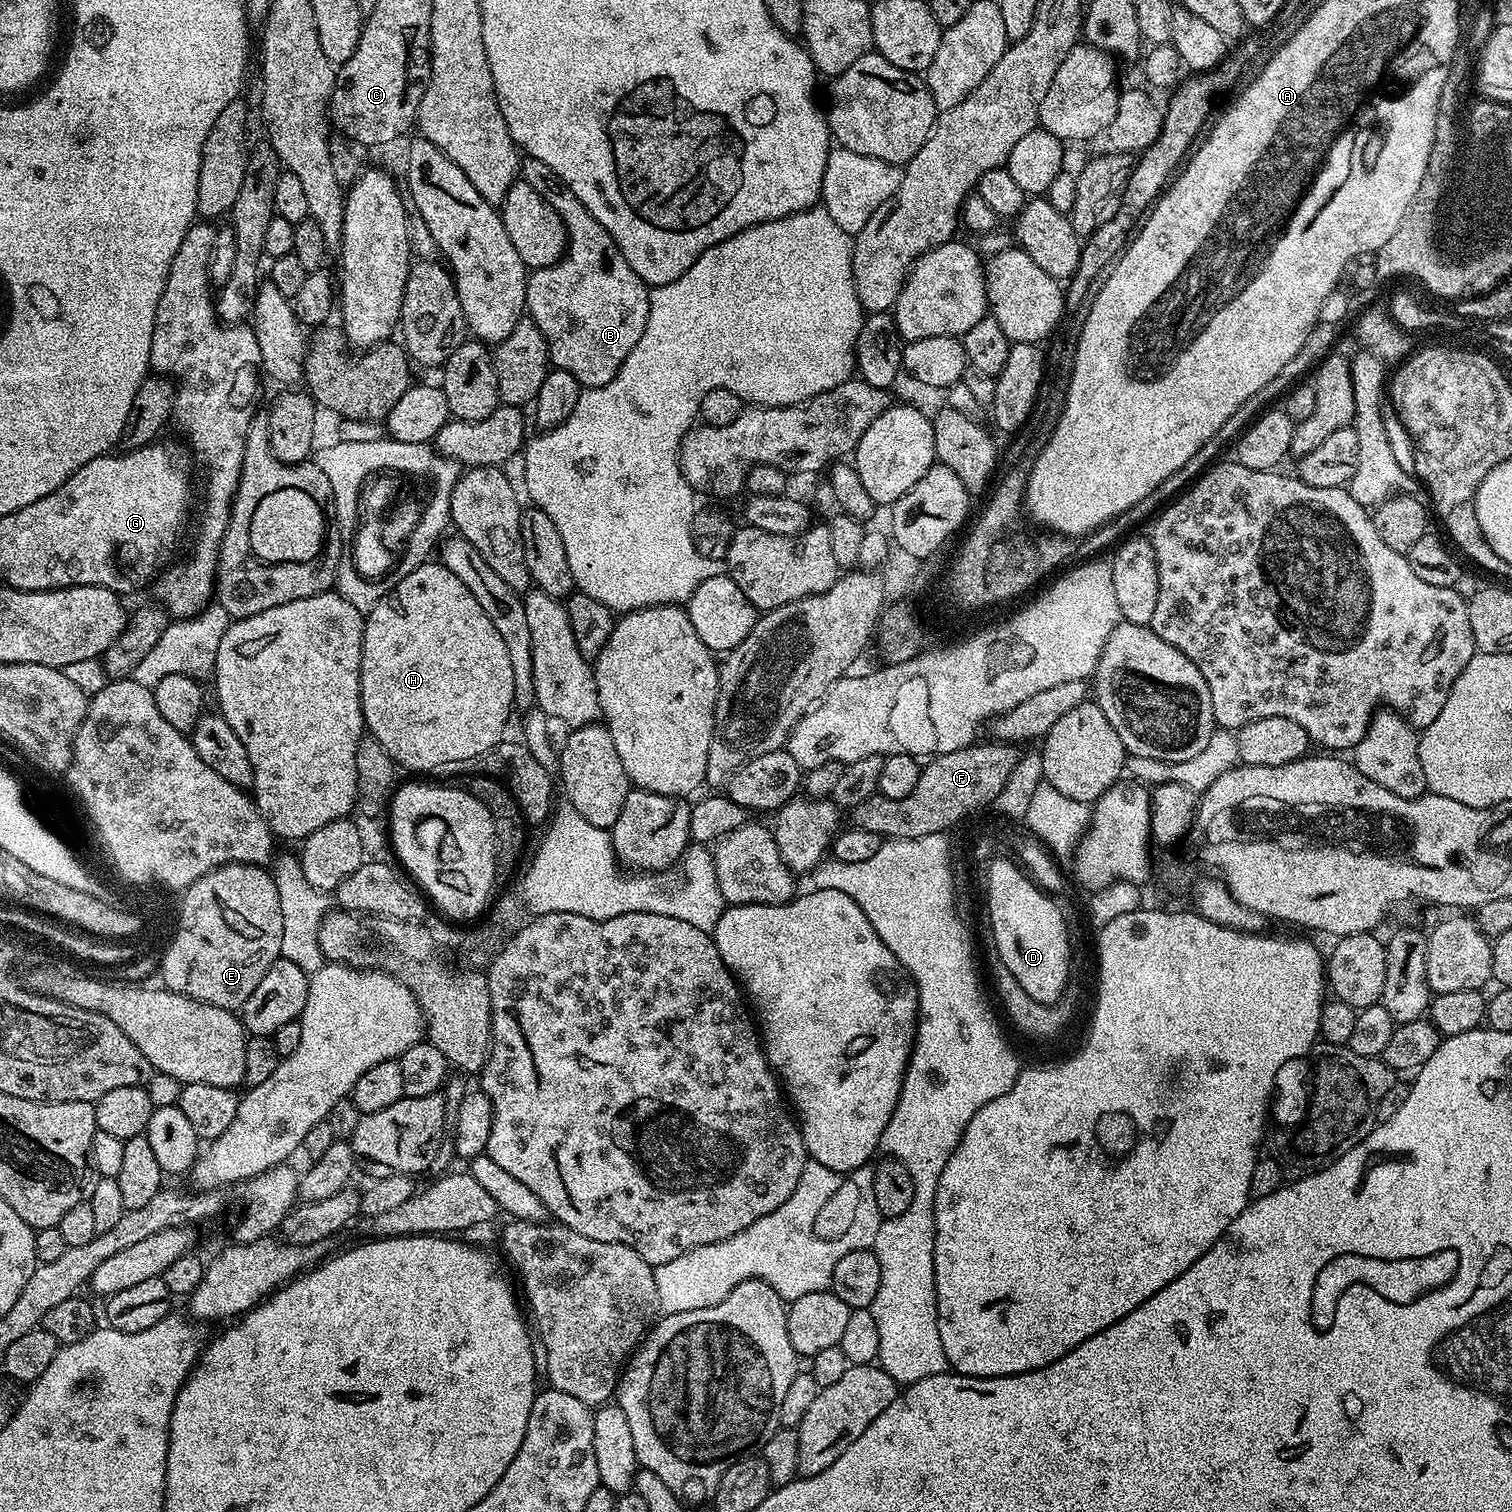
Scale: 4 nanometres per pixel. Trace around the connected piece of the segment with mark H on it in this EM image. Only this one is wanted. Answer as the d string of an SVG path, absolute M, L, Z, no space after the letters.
M423 562L416 569L410 570L405 577L397 582L383 598L376 603L374 610L370 610L366 614L364 621L364 641L362 642L362 662L360 663L360 701L362 702L362 714L364 715L364 727L367 735L371 739L377 740L382 746L382 750L386 750L386 754L390 754L390 758L394 758L397 765L401 769L409 768L412 772L432 772L435 768L444 768L447 764L460 764L463 760L472 760L483 757L484 753L489 752L495 744L499 744L505 739L506 732L504 727L508 724L508 715L514 712L516 699L514 698L514 670L510 666L510 653L506 650L506 645L502 642L502 634L498 634L498 630L494 627L494 622L490 622L490 618L486 618L486 613L482 611L482 606L478 606L478 601L474 599L474 594L470 594L470 590L466 590L466 582L454 574L450 574L450 570L446 570L446 566L439 562Z

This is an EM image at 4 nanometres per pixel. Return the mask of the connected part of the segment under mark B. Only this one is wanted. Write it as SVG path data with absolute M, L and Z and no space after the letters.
M530 156L521 163L520 176L539 196L546 198L550 206L554 206L558 218L562 218L568 231L568 247L562 259L545 268L529 271L524 299L527 319L533 320L538 330L542 330L542 338L546 338L548 343L548 359L552 368L561 368L574 374L584 388L606 386L606 382L616 377L630 350L638 346L642 330L646 330L646 318L650 314L649 285L638 278L634 270L630 270L630 262L626 262L614 238L606 234L606 226L602 226L602 222L598 222L598 218L594 218L594 214L590 214L590 210L586 210L578 198L574 198L574 190L570 190L570 186L566 186L566 182L562 182L562 178L550 170L550 166Z

